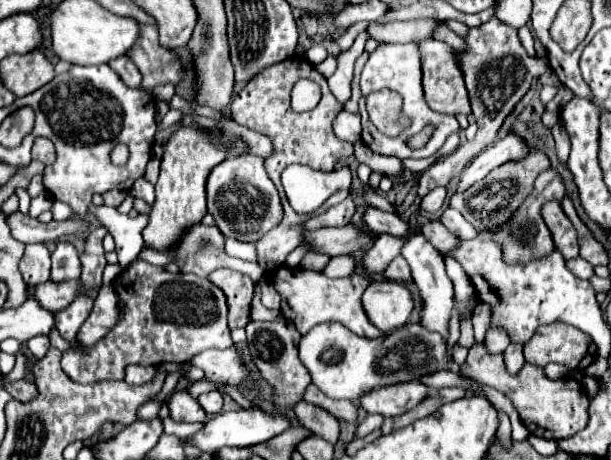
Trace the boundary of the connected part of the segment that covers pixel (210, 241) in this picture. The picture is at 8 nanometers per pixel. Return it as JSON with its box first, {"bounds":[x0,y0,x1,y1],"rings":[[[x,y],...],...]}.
{"bounds":[173,224,263,282],"rings":[[[197,224],[187,230],[187,234],[175,246],[173,254],[177,256],[177,266],[181,268],[181,272],[193,272],[201,278],[207,278],[217,268],[231,268],[243,272],[253,282],[263,276],[263,270],[257,262],[227,256],[223,244],[225,238],[217,226]]]}

